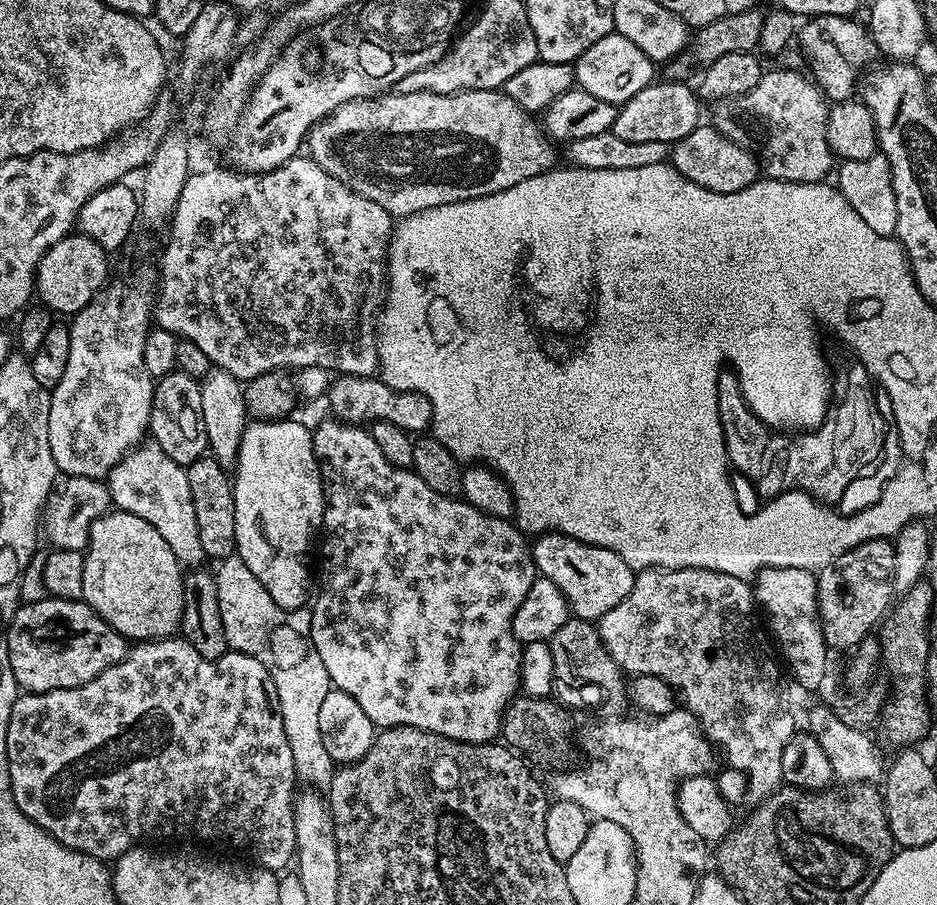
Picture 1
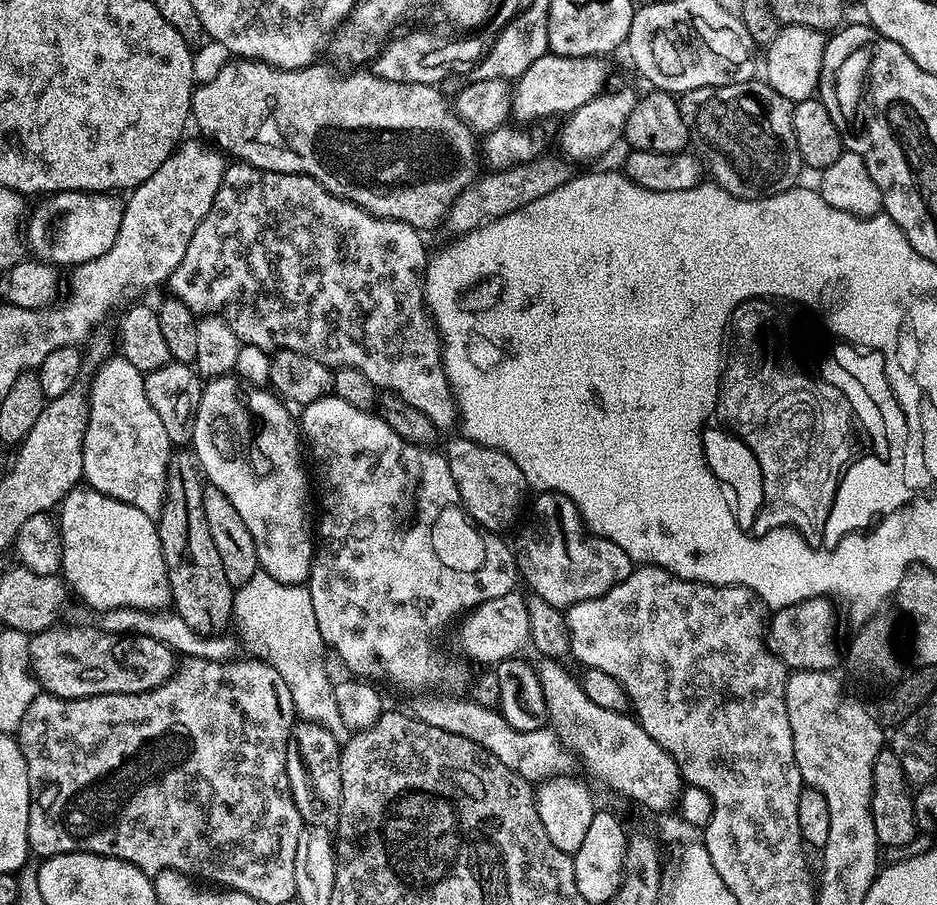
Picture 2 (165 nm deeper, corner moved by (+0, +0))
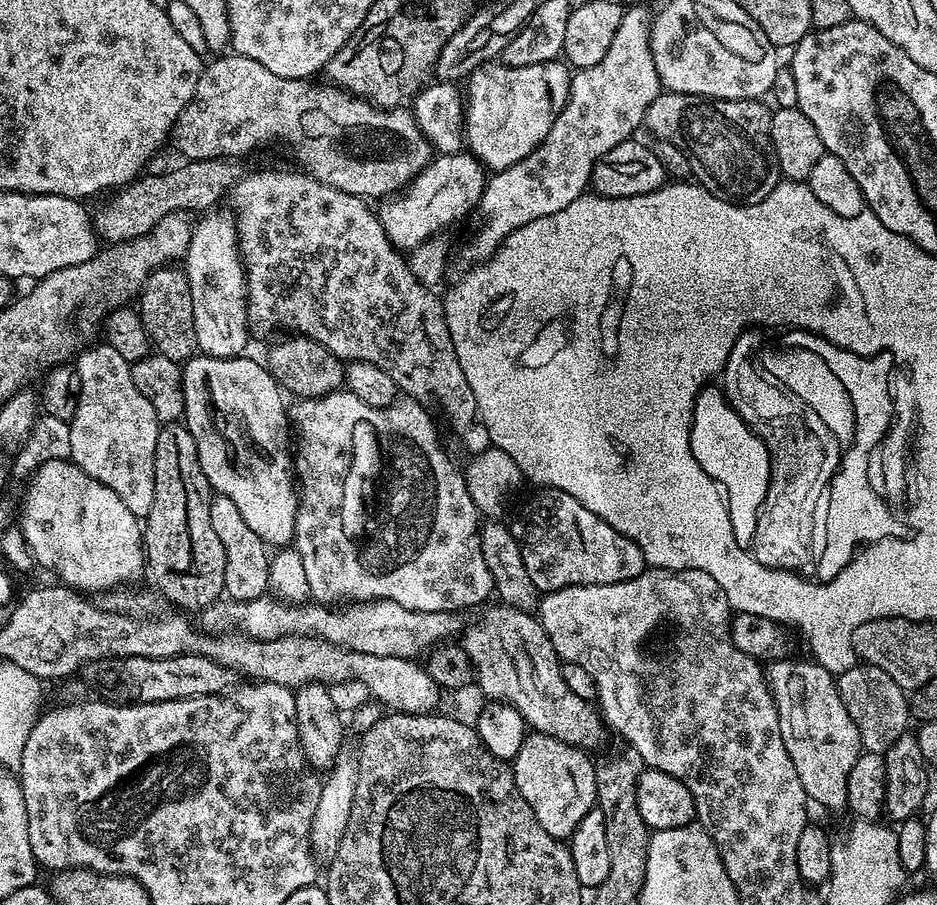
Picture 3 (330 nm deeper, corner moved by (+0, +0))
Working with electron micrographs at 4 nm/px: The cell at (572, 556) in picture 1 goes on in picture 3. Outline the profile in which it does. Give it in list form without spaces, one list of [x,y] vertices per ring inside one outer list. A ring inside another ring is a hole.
[[[541,487],[537,491],[521,510],[516,524],[511,525],[537,592],[553,592],[567,584],[626,582],[645,572],[642,550],[626,534],[618,534],[614,526],[602,522],[598,514],[590,514],[578,498],[570,498],[562,490]]]

